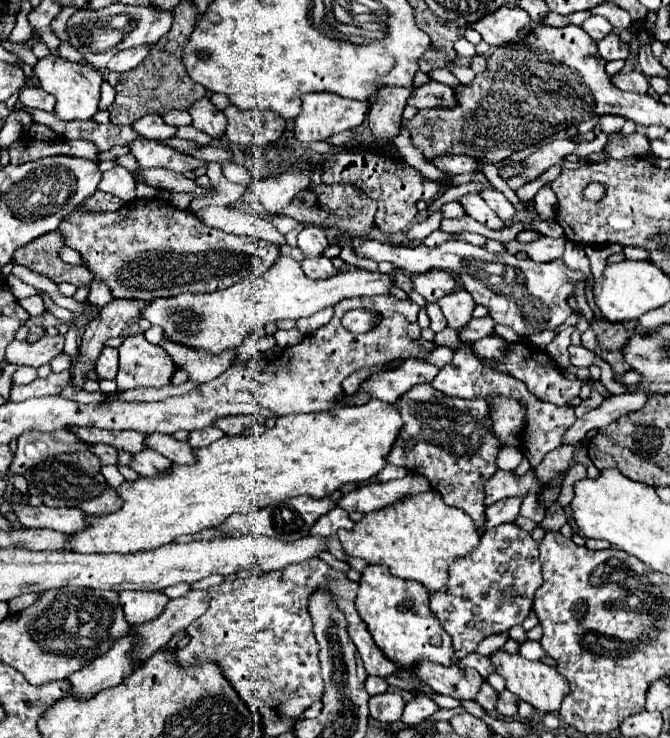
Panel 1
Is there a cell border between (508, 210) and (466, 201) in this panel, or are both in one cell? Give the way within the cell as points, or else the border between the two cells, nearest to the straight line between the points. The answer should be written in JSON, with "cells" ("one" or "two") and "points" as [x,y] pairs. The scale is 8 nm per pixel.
{"cells":"two","points":[[480,195],[482,197],[482,200],[484,200],[484,202],[486,202],[486,204],[490,206],[490,208],[494,210],[494,212],[504,221]]}

